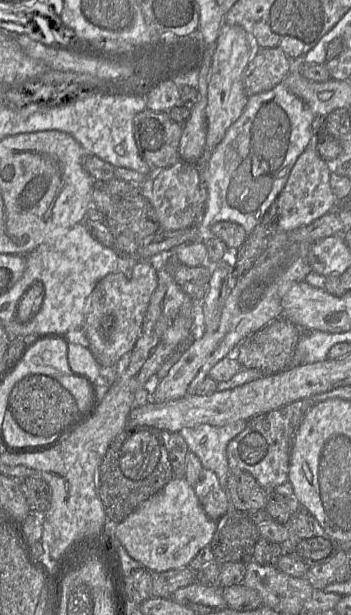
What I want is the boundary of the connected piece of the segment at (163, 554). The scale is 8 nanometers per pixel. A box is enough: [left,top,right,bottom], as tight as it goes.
[116,477,216,573]

